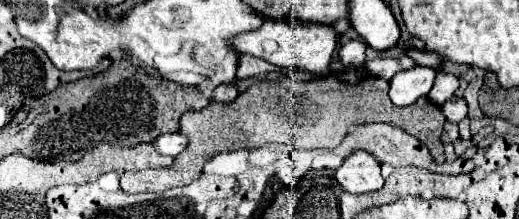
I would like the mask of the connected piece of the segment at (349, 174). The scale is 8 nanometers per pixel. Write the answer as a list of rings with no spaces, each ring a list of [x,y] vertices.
[[[356,149],[344,159],[344,163],[336,169],[336,181],[348,193],[378,191],[384,185],[380,163],[364,149]]]

